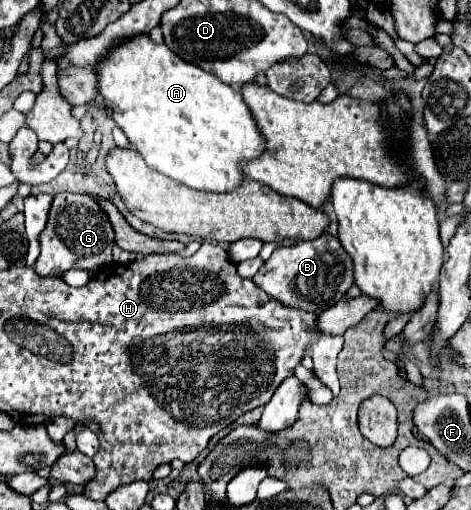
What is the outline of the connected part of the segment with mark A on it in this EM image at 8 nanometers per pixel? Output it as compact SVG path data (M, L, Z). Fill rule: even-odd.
M136 36L128 44L112 48L112 52L108 52L108 60L100 64L100 72L96 74L100 96L104 104L112 108L112 118L128 136L132 148L142 154L150 168L180 184L206 192L232 192L244 178L240 162L256 160L266 150L266 140L260 134L240 90L224 84L218 76L184 62L166 44L154 44L150 36Z

